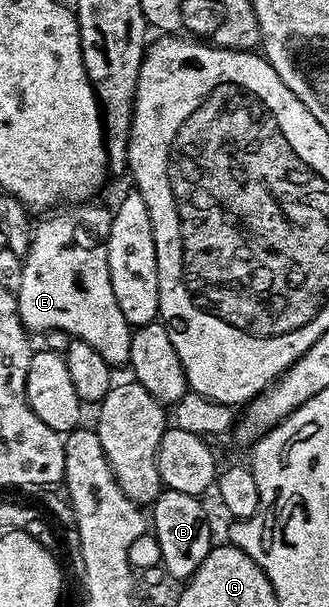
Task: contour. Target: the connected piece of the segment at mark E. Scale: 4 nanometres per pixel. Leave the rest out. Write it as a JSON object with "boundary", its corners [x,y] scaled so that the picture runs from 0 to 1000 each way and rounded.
{"boundary":[[[204,334],[146,349],[131,364],[103,372],[94,405],[67,425],[64,479],[58,481],[58,517],[70,537],[97,550],[128,552],[149,542],[198,545],[222,558],[271,565],[307,591],[343,605],[383,603],[398,591],[398,550],[404,539],[380,526],[368,506],[356,506],[356,486],[343,486],[343,466],[331,453],[325,395],[337,379],[334,343],[277,334]]]}

